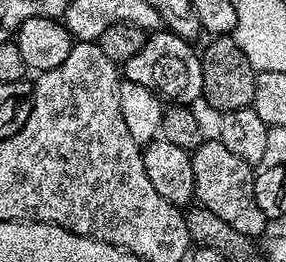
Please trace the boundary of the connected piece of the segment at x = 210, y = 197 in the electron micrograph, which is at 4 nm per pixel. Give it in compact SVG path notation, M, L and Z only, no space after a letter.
M204 134L192 150L186 151L188 181L193 184L192 197L197 205L207 213L227 233L259 234L265 228L261 208L257 208L255 195L256 171L249 164L233 156L229 144L222 134Z

